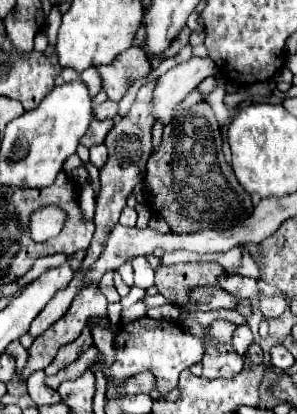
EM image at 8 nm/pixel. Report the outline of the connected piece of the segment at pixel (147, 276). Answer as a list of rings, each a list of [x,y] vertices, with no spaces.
[[[136,257],[132,261],[132,267],[134,267],[134,285],[148,291],[154,285],[154,269],[146,261],[146,257]]]

